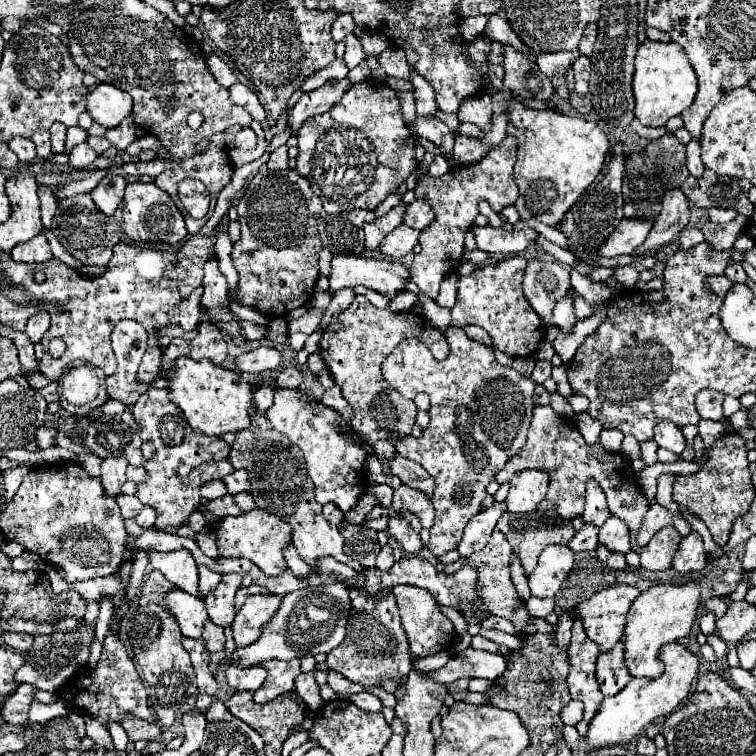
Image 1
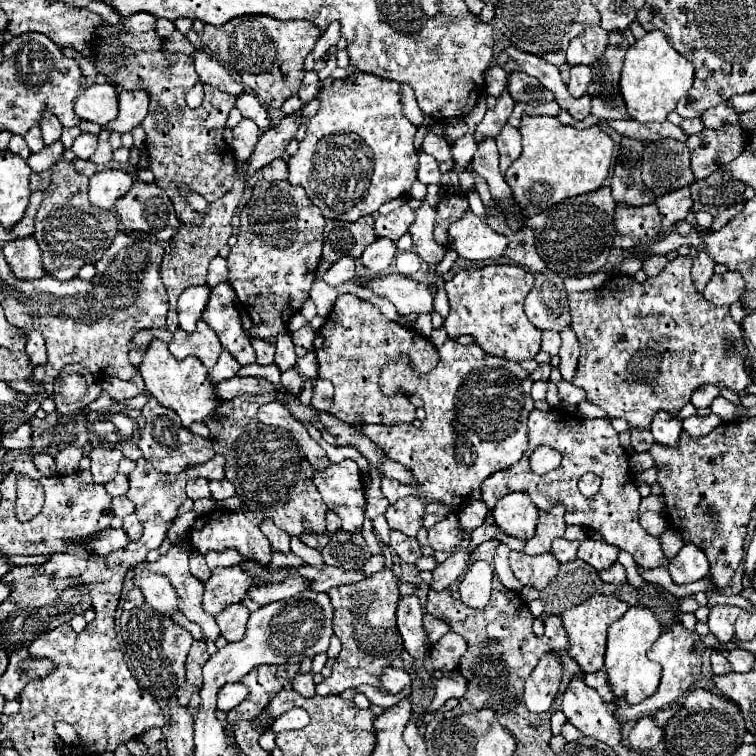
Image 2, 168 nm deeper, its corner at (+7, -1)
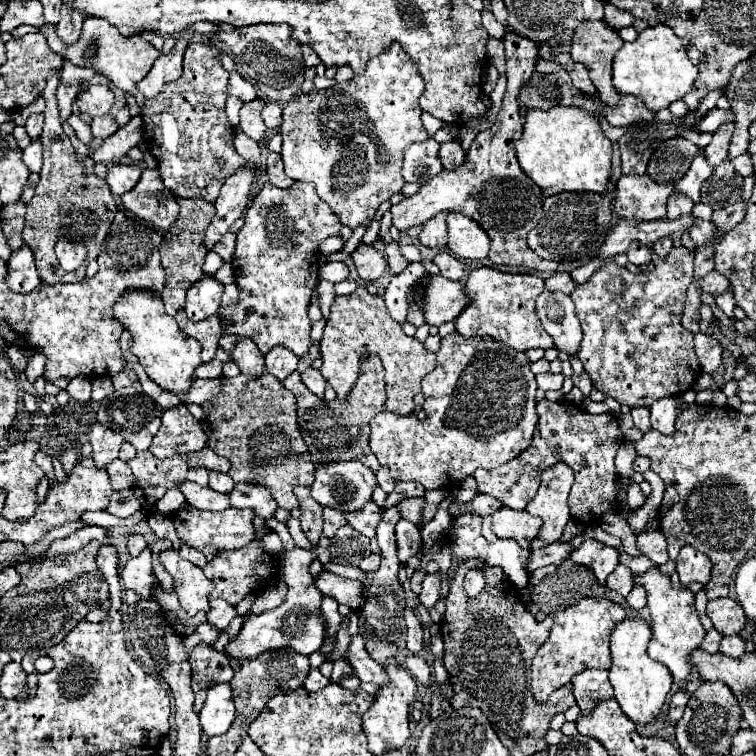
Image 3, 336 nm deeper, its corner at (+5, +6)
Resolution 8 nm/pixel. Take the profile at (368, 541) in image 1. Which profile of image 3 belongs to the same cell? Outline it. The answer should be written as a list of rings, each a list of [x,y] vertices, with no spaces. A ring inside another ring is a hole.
[[[344,525],[336,531],[336,535],[330,539],[328,551],[334,563],[354,565],[354,567],[358,567],[358,563],[372,553],[370,539],[358,535],[358,531],[354,531],[350,525]]]

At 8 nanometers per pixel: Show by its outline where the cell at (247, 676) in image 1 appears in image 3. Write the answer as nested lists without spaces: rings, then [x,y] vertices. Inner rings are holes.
[[[218,683],[216,687],[210,687],[206,703],[198,715],[200,715],[202,731],[208,737],[226,733],[234,721],[234,715],[236,715],[232,687],[228,683],[224,683],[224,685]]]

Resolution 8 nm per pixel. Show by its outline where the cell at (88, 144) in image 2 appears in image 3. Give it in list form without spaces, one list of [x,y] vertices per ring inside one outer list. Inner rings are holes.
[[[104,115],[104,117],[94,117],[92,119],[92,135],[94,137],[106,139],[106,137],[110,137],[116,131],[118,131],[118,125],[116,125],[112,115]]]

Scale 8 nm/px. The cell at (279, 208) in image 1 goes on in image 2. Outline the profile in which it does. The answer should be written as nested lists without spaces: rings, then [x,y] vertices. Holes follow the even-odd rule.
[[[260,180],[254,188],[250,202],[240,212],[242,226],[238,228],[238,242],[232,246],[228,262],[228,282],[234,288],[240,304],[244,306],[246,314],[252,320],[252,328],[248,338],[260,338],[270,344],[276,342],[278,334],[288,332],[288,322],[294,314],[300,312],[302,304],[308,300],[308,290],[316,278],[318,262],[322,258],[324,246],[324,224],[326,218],[322,216],[320,208],[312,204],[306,196],[304,188],[292,186],[288,180],[284,182],[264,182]]]

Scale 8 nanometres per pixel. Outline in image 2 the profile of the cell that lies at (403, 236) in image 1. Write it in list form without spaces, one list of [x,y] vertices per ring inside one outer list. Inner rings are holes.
[[[378,238],[370,246],[366,246],[364,254],[360,256],[360,262],[374,274],[380,276],[388,270],[396,254],[396,242],[390,238]]]

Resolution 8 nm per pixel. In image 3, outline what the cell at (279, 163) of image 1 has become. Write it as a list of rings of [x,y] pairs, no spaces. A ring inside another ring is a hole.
[[[268,151],[268,155],[266,155],[266,173],[270,177],[270,183],[276,185],[276,187],[290,187],[294,183],[290,177],[284,175],[284,165],[282,165],[282,159],[280,159],[278,153]]]

